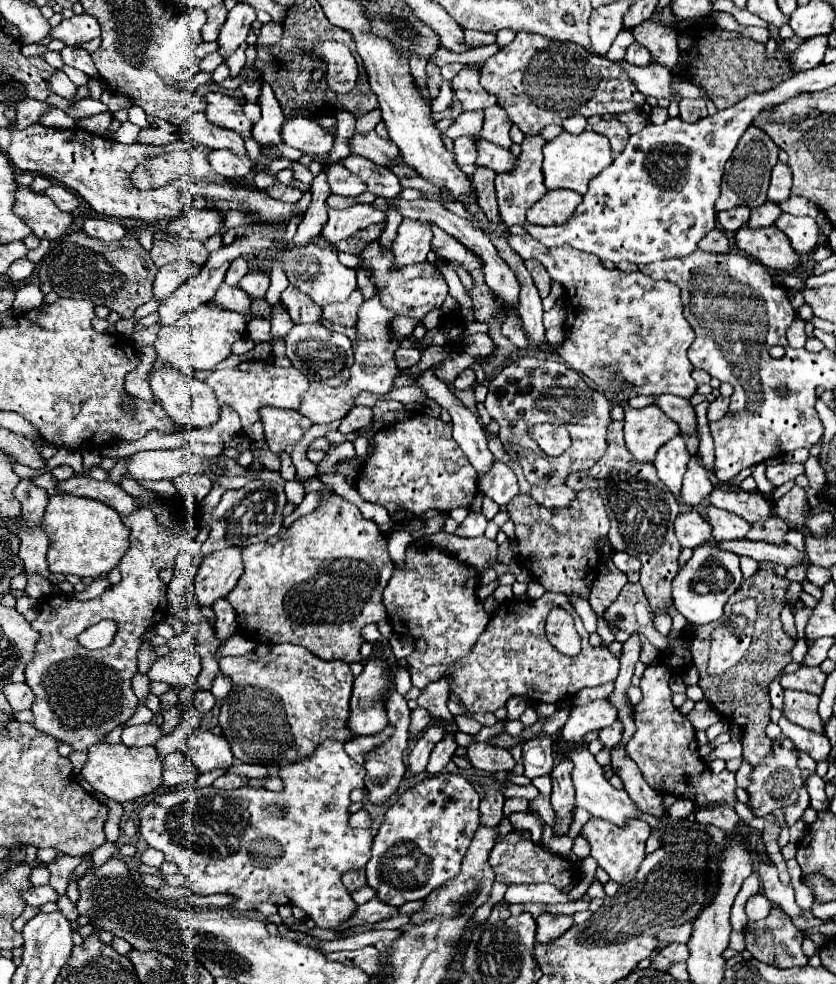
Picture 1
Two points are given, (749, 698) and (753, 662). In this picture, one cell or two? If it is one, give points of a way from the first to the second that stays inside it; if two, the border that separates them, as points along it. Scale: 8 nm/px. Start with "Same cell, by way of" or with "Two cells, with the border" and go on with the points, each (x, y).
Same cell, by way of (750, 680)

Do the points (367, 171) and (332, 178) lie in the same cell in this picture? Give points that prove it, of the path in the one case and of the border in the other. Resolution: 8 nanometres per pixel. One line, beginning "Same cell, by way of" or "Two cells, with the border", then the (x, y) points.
Two cells, with the border (342, 161), (353, 174), (356, 174), (361, 179), (361, 182), (366, 186), (366, 191)

